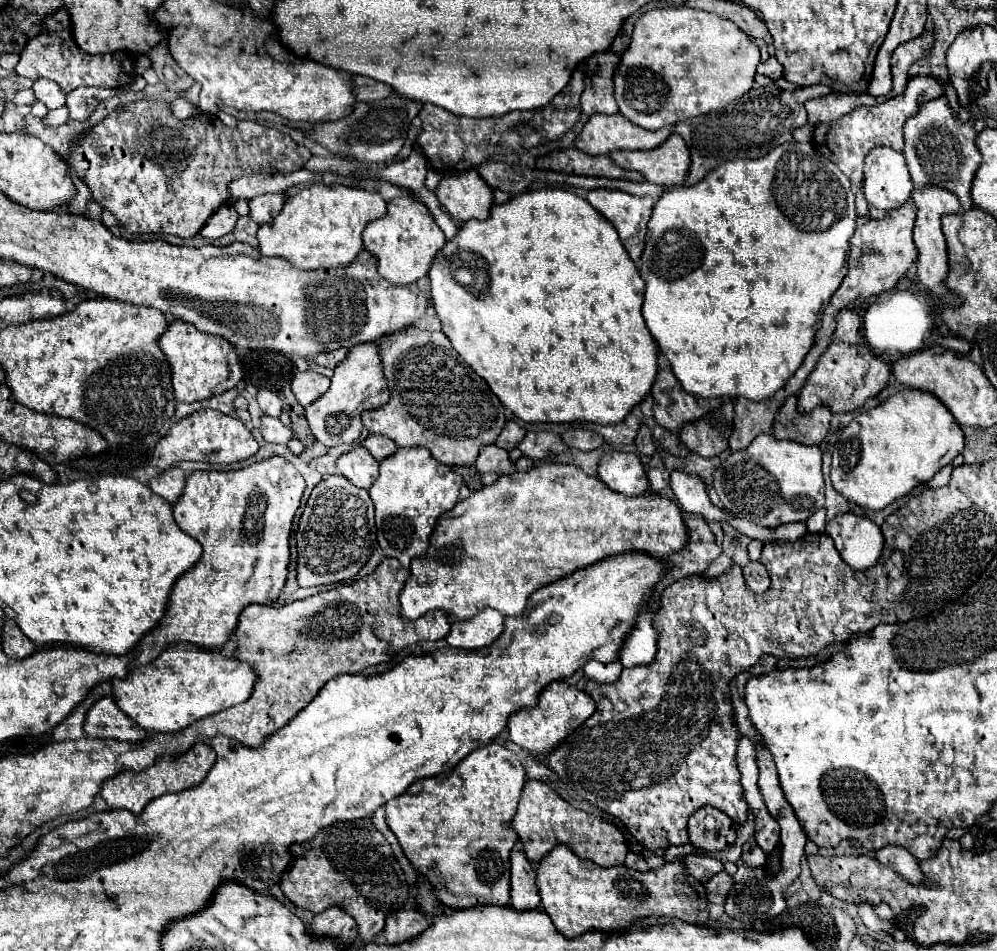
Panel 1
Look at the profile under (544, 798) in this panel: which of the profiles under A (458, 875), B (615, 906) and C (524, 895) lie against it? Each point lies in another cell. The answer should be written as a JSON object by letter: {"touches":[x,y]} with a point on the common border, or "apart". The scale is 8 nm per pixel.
{"A":{"touches":[515,813]},"B":{"touches":[579,856]},"C":{"touches":[528,858]}}

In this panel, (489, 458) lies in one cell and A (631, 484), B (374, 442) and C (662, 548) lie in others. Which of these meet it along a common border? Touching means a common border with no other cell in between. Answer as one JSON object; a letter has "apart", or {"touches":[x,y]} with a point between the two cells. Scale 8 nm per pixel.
{"A":"apart","B":"apart","C":{"touches":[507,474]}}

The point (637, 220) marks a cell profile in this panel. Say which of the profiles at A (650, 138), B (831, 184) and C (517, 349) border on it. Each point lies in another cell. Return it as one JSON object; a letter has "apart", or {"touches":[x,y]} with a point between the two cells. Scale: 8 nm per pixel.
{"A":"apart","B":{"touches":[646,232]},"C":{"touches":[615,230]}}

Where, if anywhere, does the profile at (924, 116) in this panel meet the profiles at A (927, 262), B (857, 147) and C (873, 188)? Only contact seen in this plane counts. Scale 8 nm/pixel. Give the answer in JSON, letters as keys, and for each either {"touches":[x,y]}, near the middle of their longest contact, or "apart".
{"A":{"touches":[943,188]},"B":{"touches":[913,115]},"C":{"touches":[907,169]}}

